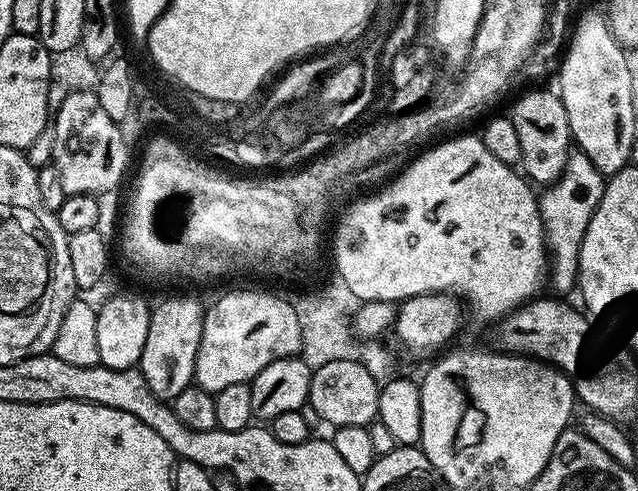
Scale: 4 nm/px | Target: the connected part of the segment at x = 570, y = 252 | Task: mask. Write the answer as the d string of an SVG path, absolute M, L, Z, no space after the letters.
M581 152L569 153L566 168L557 182L547 187L545 194L539 195L540 219L544 225L544 245L548 251L547 281L557 295L568 296L577 289L578 260L582 252L582 236L594 220L594 212L602 200L605 175Z

